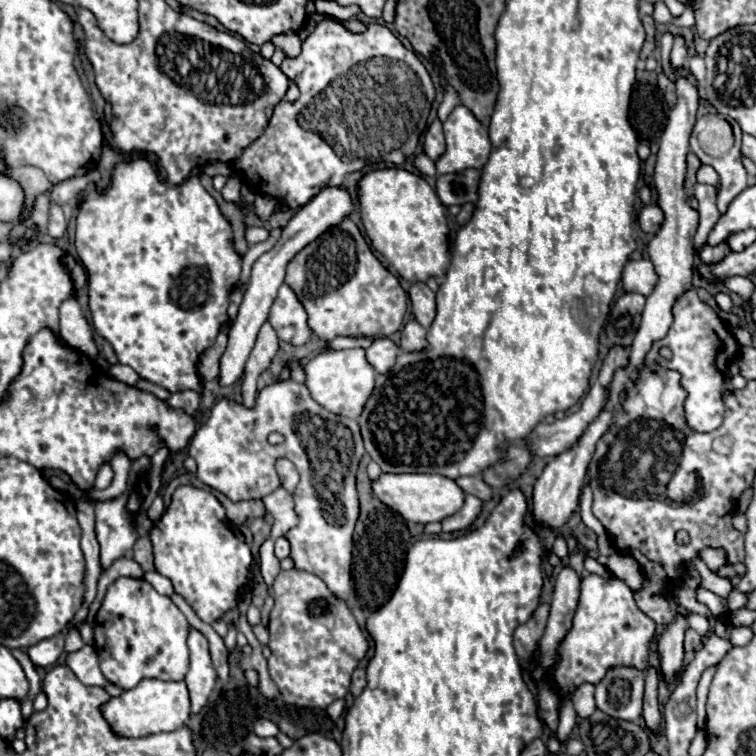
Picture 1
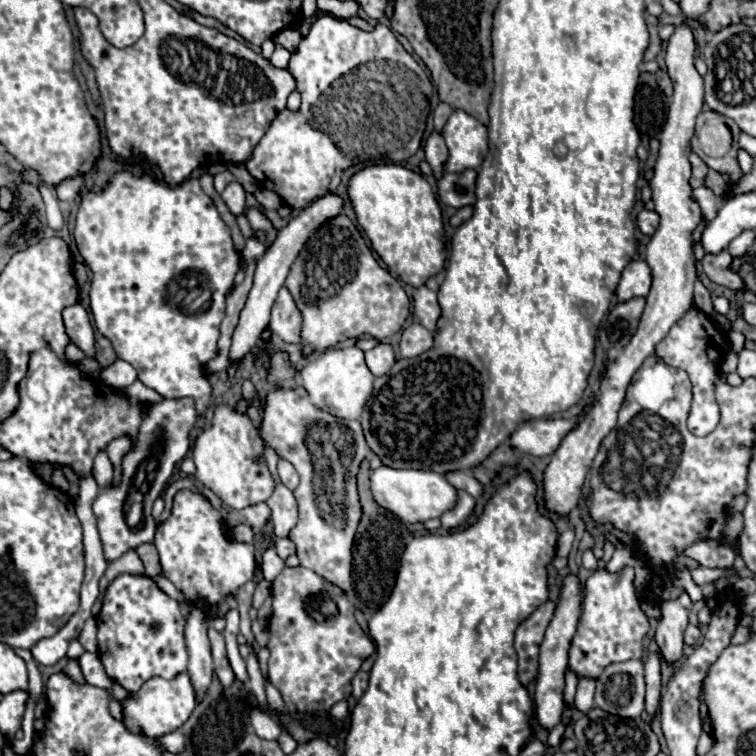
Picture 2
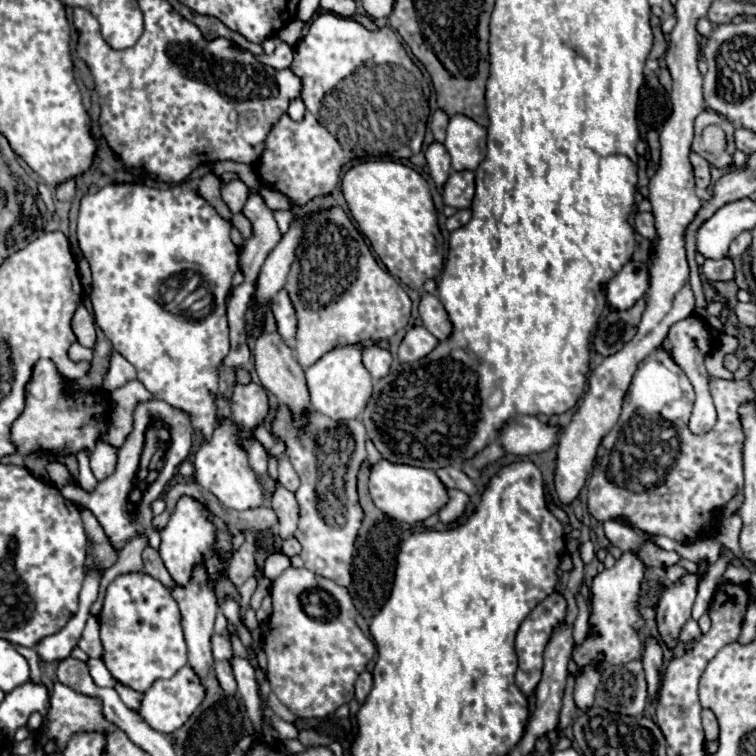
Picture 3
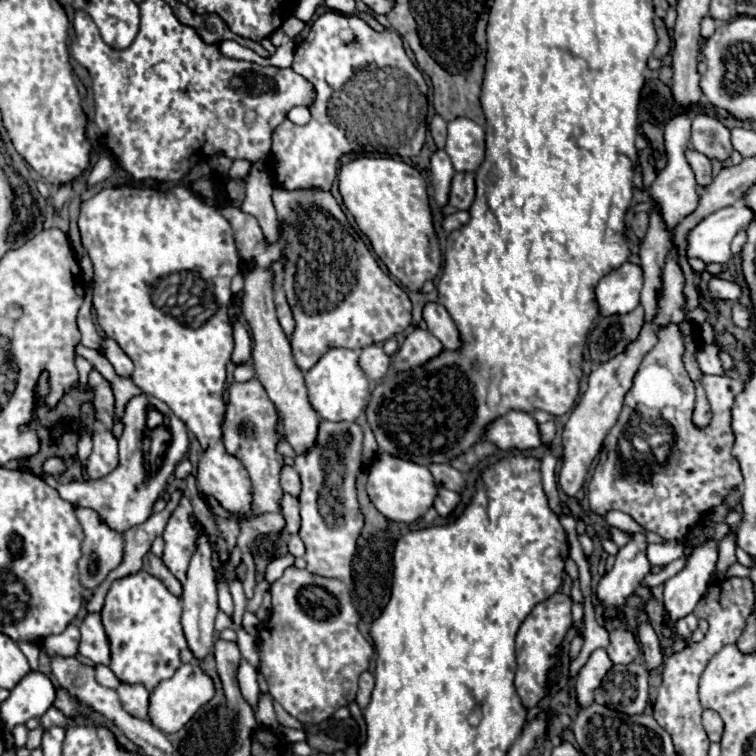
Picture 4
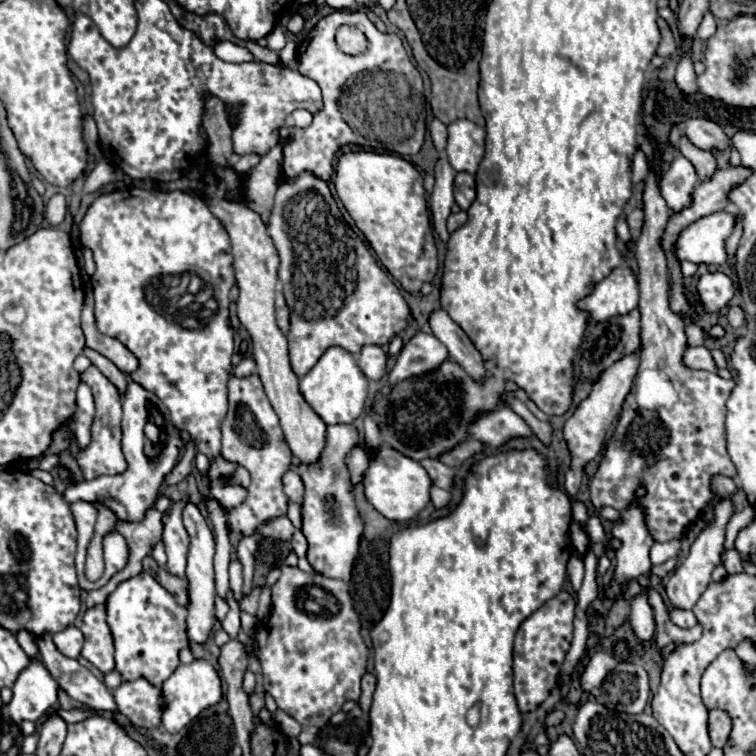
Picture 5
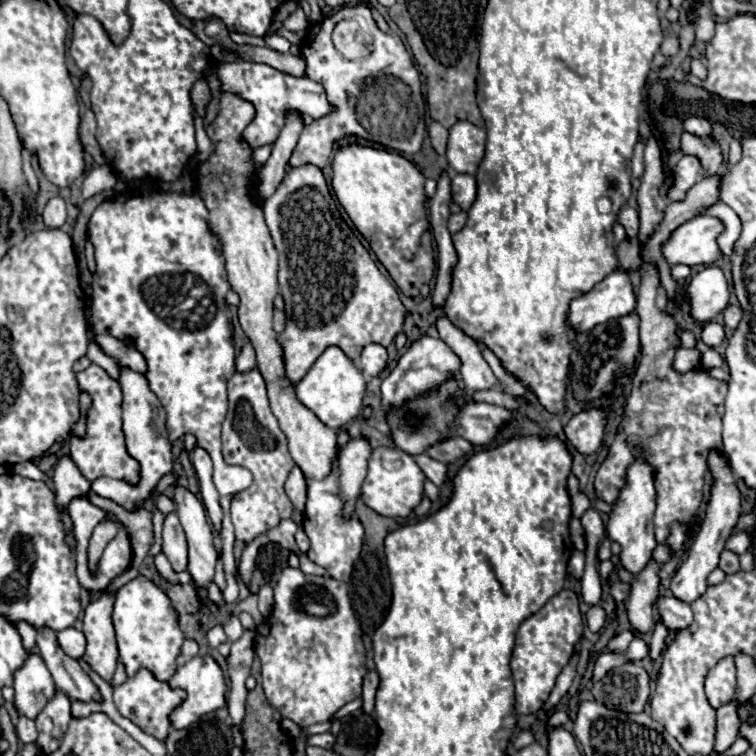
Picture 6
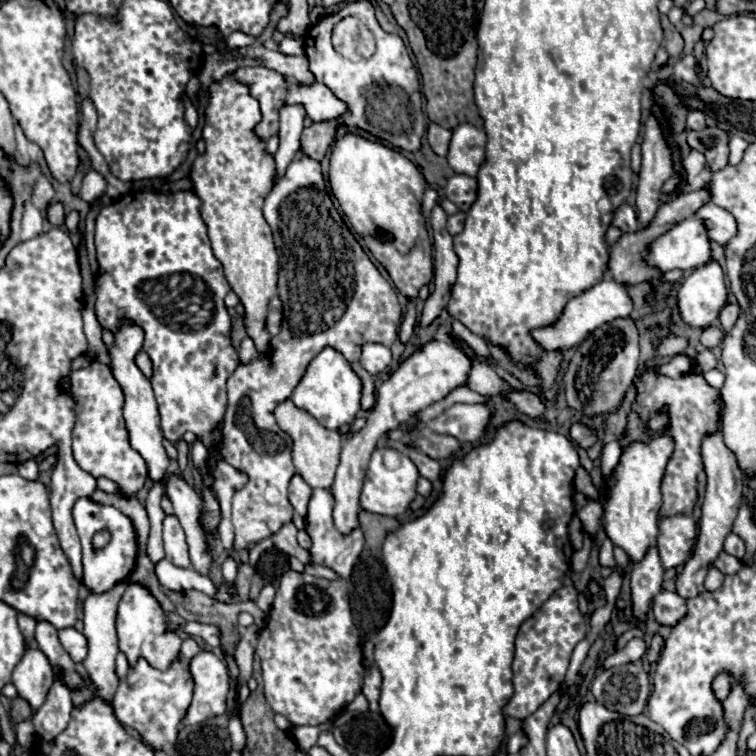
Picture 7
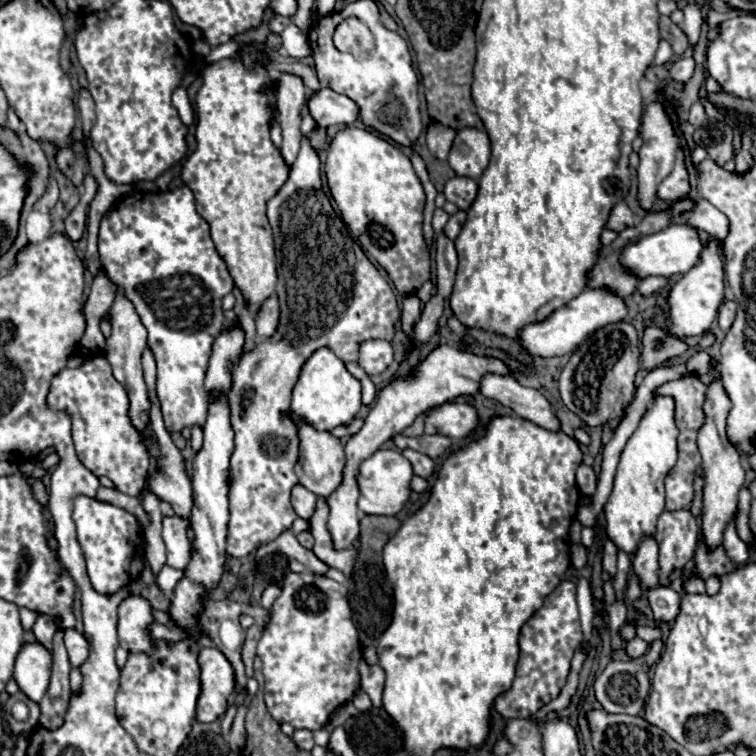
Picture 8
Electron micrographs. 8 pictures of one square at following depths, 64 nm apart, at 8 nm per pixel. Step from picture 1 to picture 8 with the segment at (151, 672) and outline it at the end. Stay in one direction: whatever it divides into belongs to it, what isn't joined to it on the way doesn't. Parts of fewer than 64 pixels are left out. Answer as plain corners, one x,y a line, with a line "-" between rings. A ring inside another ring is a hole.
140,596
126,598
118,608
118,640
120,646
128,652
150,652
152,650
152,638
148,636
148,624
152,622
152,608
146,600
140,600

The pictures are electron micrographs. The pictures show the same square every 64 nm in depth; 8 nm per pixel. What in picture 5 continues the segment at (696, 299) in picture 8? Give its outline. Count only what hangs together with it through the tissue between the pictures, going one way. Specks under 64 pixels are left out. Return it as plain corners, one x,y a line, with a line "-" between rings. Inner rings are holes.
706,272
706,274
702,274
698,278
696,290
698,290
700,306
702,306
702,310
706,314
722,310
724,306
728,306
730,298
734,296
732,280
722,272

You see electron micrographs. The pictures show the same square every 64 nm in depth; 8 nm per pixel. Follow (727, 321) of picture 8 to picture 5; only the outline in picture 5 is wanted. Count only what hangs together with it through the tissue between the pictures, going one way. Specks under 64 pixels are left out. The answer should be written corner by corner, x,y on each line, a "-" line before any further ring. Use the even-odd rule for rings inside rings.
730,306
726,318
728,318
728,322
730,322
732,328
740,328
740,326
744,326
744,312
742,312
740,306

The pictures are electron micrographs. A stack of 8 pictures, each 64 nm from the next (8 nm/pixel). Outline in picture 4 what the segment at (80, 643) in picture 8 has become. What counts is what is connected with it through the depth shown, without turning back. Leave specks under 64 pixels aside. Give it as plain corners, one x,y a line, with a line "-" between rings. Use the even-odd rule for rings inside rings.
70,624
62,634
48,636
44,644
48,644
48,652
56,652
56,656
76,656
80,646
80,630
76,624

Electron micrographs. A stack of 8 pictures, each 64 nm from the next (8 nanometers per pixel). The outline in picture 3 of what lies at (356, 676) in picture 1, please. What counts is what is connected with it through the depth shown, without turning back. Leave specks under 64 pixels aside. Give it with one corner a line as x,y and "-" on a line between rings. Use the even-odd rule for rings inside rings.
362,672
358,676
358,682
356,682
356,700
358,700
358,704
364,704
366,702
366,696
370,694
372,686
374,686
372,674
370,672

